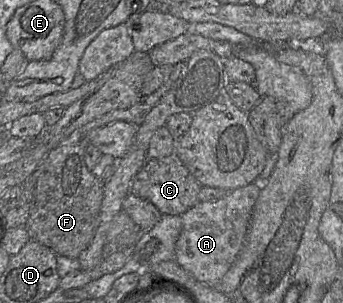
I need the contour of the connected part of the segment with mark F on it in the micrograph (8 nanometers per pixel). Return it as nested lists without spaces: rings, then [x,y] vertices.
[[[186,61],[177,63],[173,66],[169,79],[157,91],[142,95],[130,108],[112,110],[87,123],[47,154],[37,169],[20,185],[29,203],[29,216],[25,224],[29,239],[50,248],[56,255],[78,259],[94,238],[104,194],[104,181],[93,175],[85,163],[88,133],[116,121],[140,126],[161,98],[173,87],[185,66]]]

